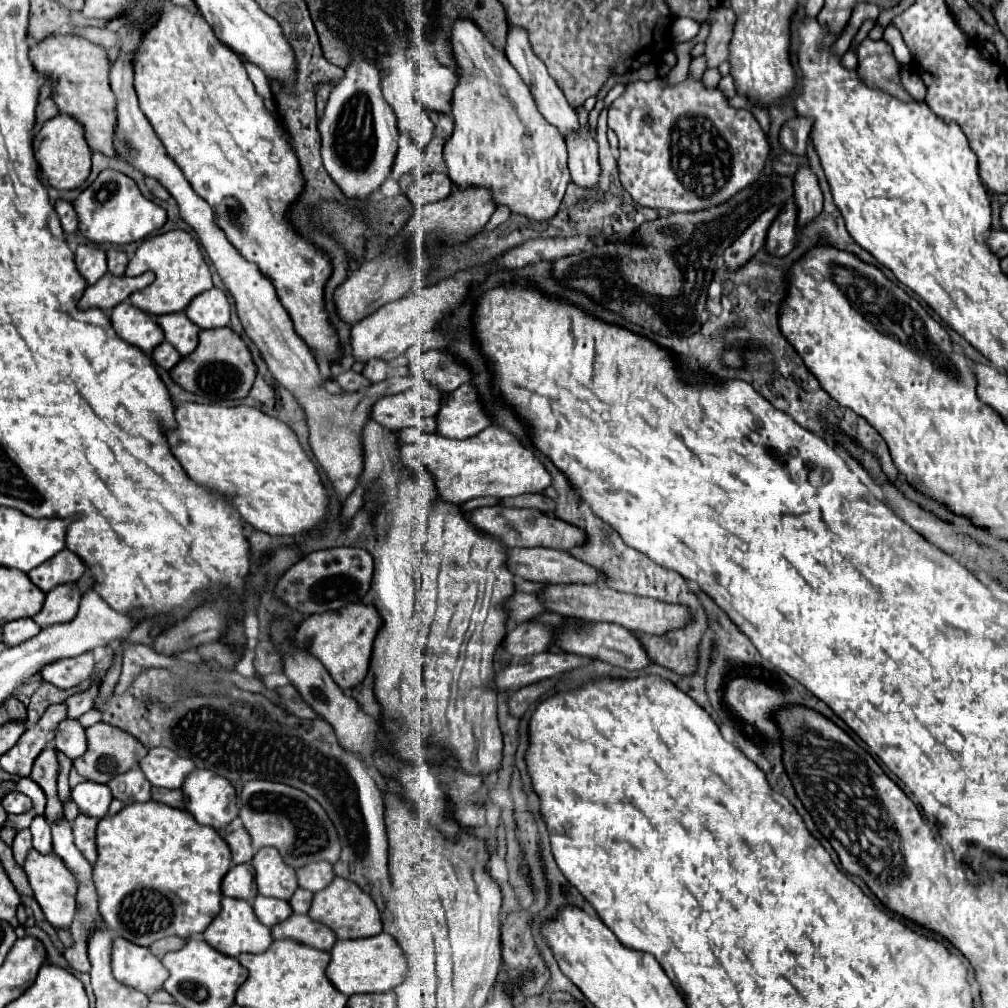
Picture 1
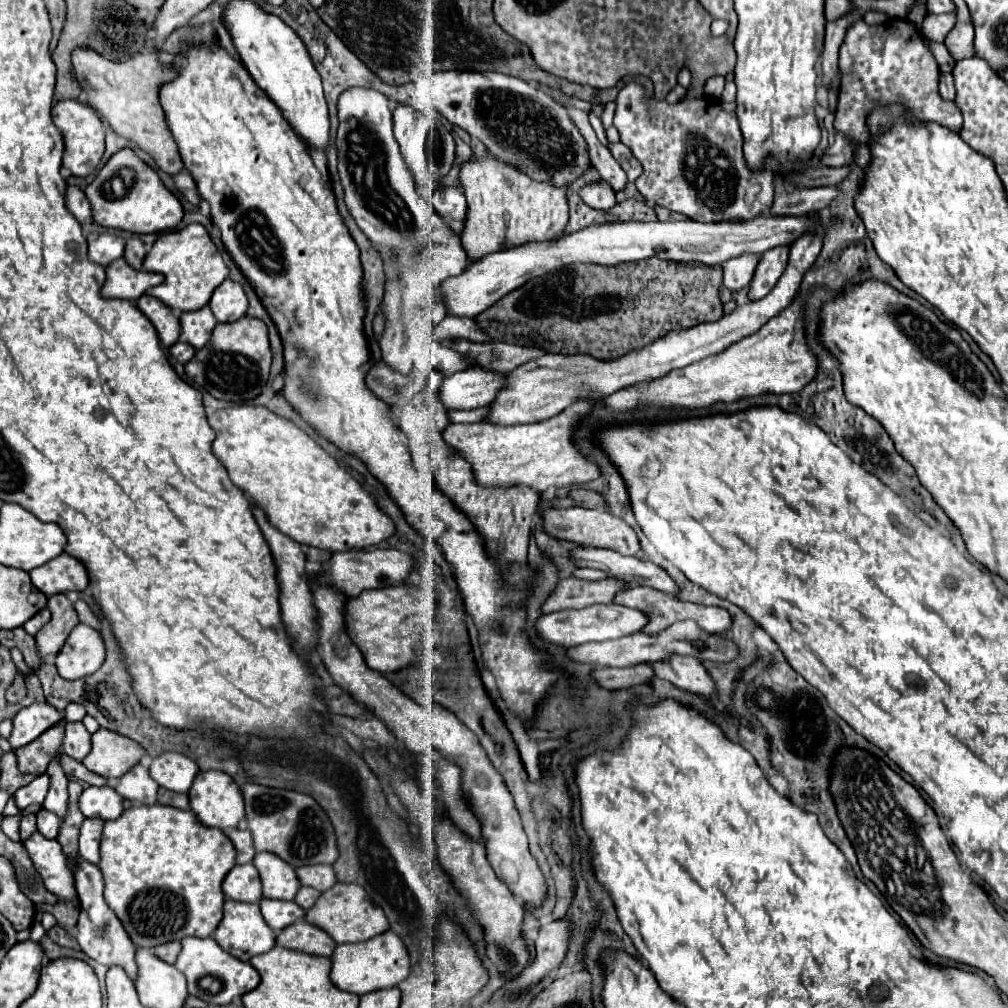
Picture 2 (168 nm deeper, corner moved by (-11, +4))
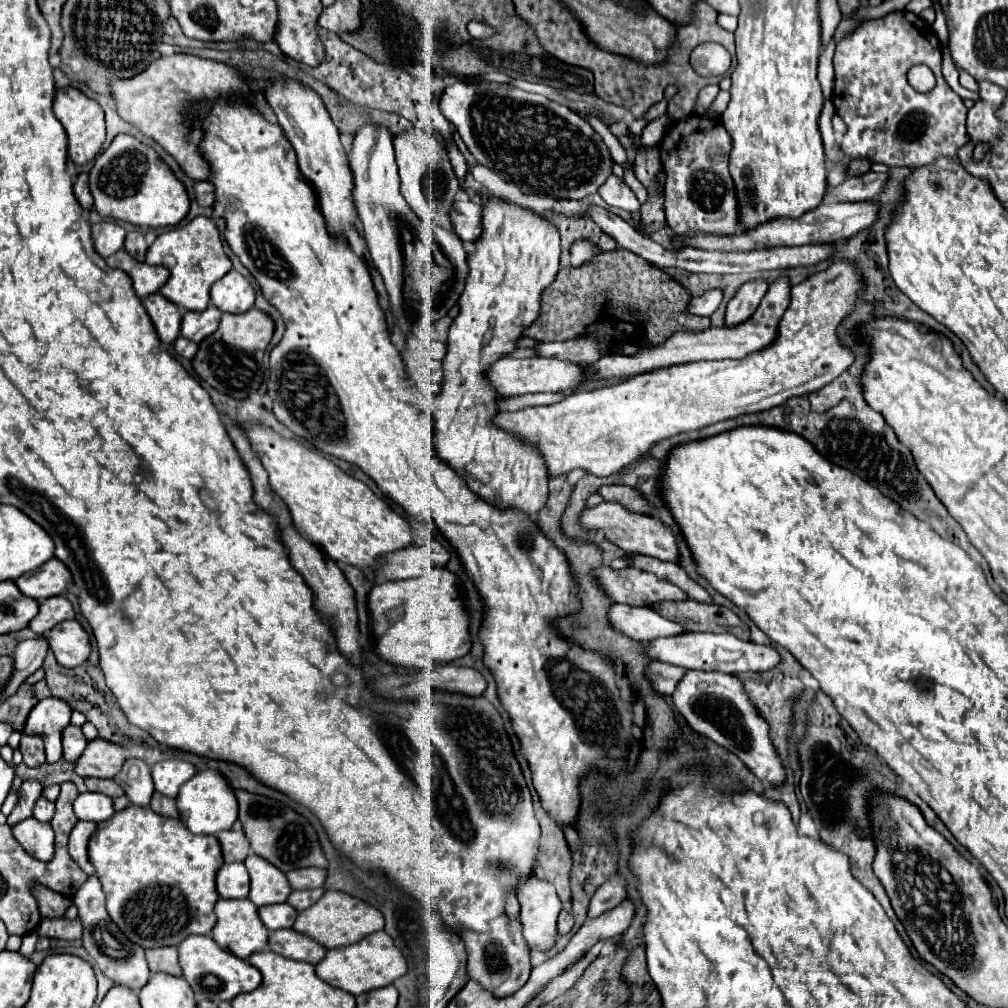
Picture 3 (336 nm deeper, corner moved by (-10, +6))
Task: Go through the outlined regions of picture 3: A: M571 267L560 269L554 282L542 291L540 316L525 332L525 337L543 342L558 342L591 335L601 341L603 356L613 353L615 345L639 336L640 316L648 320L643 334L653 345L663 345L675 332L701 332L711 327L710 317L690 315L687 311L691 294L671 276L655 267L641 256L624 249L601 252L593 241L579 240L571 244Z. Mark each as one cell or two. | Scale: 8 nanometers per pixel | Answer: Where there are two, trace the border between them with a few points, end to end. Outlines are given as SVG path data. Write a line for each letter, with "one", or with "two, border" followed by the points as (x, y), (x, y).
A: two, border (600, 251), (594, 258), (580, 266), (571, 267)

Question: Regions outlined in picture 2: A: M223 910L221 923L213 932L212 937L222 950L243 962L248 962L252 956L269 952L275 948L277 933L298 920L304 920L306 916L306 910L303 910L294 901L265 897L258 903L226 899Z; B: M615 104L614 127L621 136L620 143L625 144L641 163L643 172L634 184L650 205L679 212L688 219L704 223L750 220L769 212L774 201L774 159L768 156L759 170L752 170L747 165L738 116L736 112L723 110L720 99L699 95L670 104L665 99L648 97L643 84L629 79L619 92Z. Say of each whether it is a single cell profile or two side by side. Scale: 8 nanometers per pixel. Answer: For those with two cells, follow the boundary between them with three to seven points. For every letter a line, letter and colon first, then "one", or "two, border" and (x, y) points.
A: two, border (258, 903), (262, 918), (276, 933)
B: one

